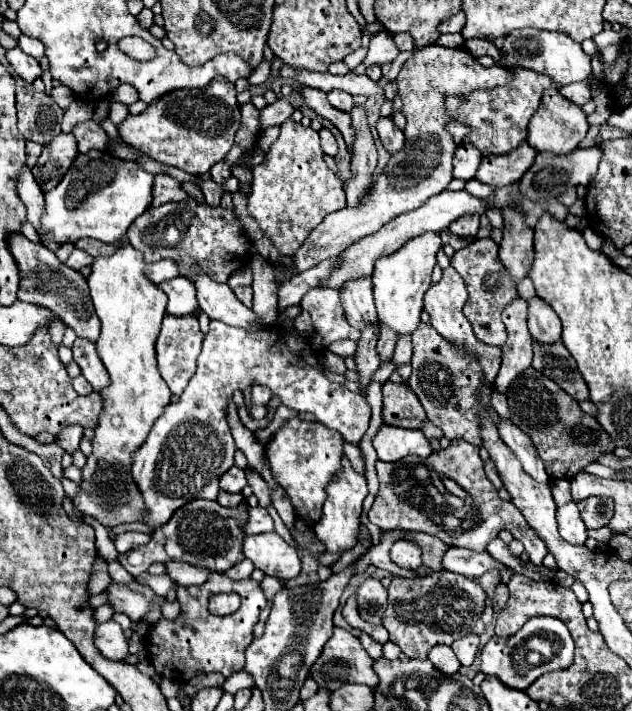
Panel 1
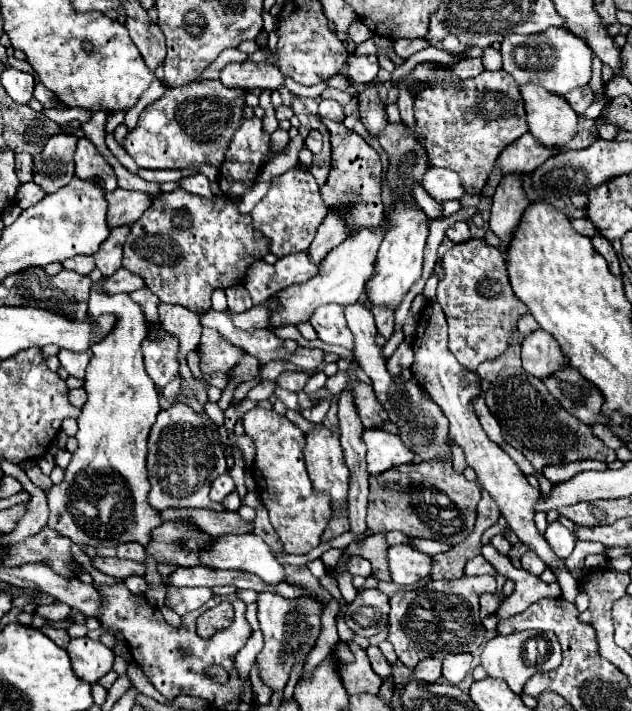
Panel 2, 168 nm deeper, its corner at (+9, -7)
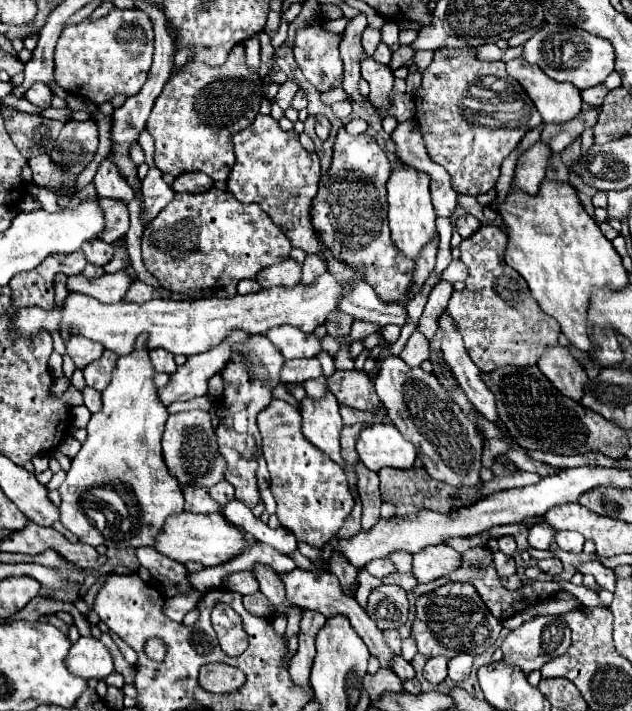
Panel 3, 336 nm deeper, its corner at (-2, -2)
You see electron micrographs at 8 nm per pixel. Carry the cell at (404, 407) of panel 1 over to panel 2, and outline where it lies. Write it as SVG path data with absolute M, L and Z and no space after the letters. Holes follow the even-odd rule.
M362 382L352 384L352 394L354 394L356 412L358 412L364 428L382 428L382 424L388 422L388 416L386 416L384 408L380 408L370 384L362 384Z

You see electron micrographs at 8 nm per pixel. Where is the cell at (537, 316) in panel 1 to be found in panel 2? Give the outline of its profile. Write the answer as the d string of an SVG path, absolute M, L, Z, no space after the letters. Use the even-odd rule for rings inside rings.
M536 330L522 342L522 368L544 380L552 372L568 366L568 358L558 342L544 330Z

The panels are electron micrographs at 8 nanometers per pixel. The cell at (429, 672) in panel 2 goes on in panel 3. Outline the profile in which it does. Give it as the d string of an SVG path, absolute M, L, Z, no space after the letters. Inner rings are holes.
M431 657L423 669L423 677L429 683L441 683L447 677L447 657Z

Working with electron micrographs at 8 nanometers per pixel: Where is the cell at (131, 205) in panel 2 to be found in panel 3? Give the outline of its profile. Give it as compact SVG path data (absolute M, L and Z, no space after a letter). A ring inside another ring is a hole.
M99 199L99 205L105 213L105 231L99 235L99 239L103 239L105 243L113 243L129 231L127 203L119 199Z

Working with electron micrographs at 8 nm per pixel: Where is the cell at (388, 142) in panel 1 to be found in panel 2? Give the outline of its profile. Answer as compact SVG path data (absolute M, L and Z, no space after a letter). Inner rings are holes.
M370 86L358 94L358 110L362 124L368 132L372 132L372 136L376 136L388 124L386 104L378 98L376 86Z

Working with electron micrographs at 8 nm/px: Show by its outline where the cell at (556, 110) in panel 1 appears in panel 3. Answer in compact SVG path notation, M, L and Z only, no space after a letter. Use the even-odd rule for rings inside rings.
M521 57L507 63L507 73L525 87L543 123L565 123L579 115L581 95L573 83L557 83Z

